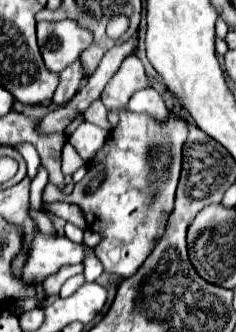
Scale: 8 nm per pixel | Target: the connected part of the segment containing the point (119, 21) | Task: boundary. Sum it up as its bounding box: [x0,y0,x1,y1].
[106,16,129,38]

